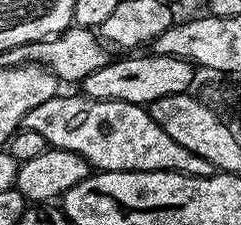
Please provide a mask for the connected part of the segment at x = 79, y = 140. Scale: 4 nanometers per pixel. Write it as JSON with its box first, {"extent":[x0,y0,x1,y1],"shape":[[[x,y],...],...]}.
{"extent":[23,94,214,176],"shape":[[[58,94],[30,110],[26,114],[23,127],[34,130],[34,134],[42,134],[46,142],[53,148],[70,150],[88,160],[93,169],[102,172],[185,172],[187,176],[210,176],[214,169],[206,158],[198,158],[198,154],[190,154],[186,146],[178,146],[158,122],[154,122],[151,111],[145,105],[118,102],[117,100],[89,100],[83,94],[64,96]]]}

